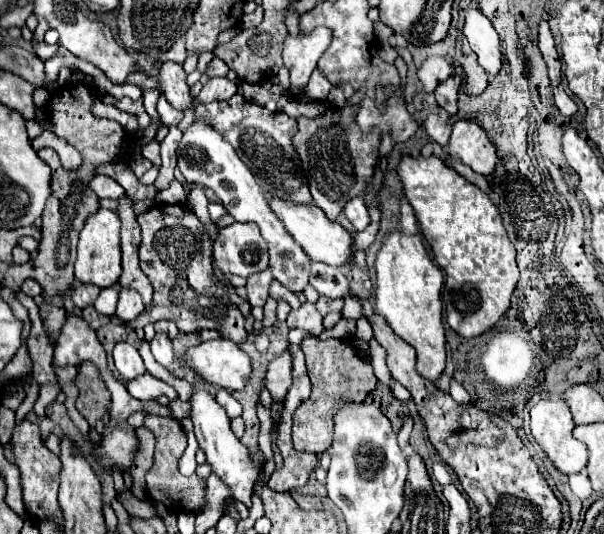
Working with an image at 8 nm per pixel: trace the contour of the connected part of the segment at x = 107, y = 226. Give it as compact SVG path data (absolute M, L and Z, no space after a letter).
M100 208L96 214L86 218L86 224L80 232L74 276L80 282L94 284L98 288L110 288L118 284L120 272L120 220L116 212Z

